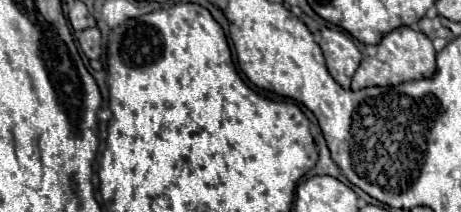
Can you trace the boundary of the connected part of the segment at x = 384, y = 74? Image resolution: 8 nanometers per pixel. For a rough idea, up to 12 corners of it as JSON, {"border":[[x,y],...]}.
{"border":[[401,26],[361,60],[351,90],[429,78],[435,50]]}

